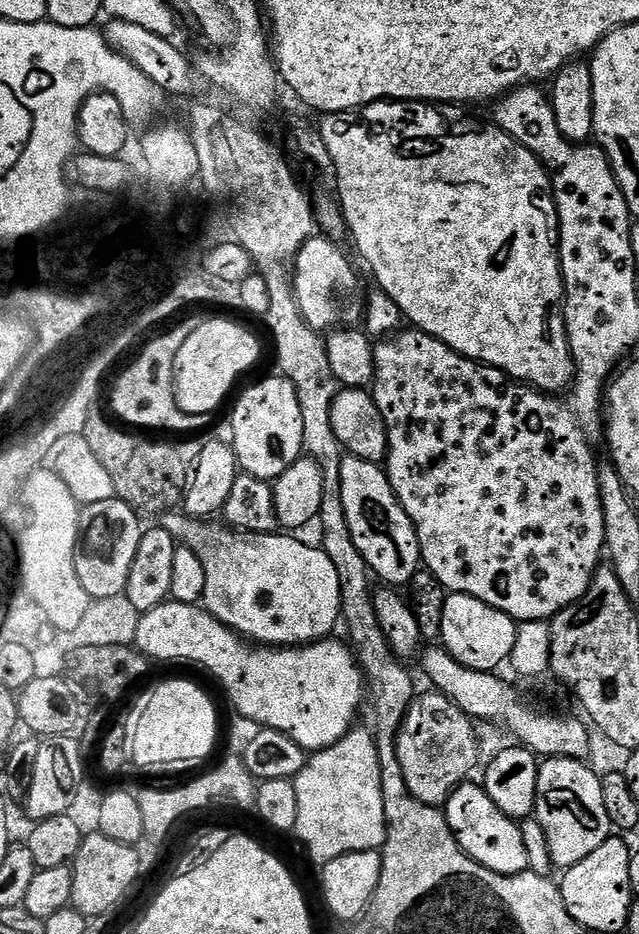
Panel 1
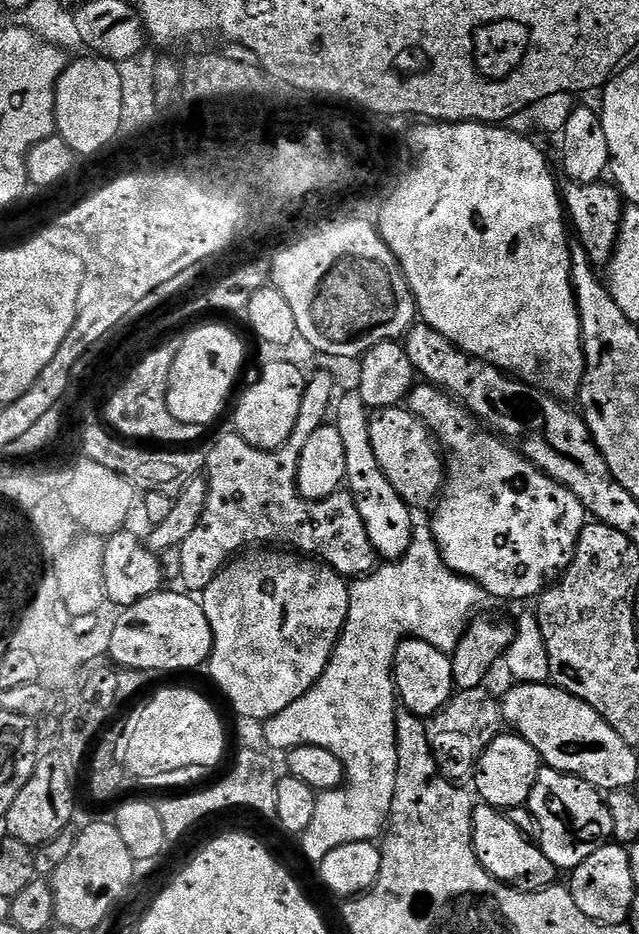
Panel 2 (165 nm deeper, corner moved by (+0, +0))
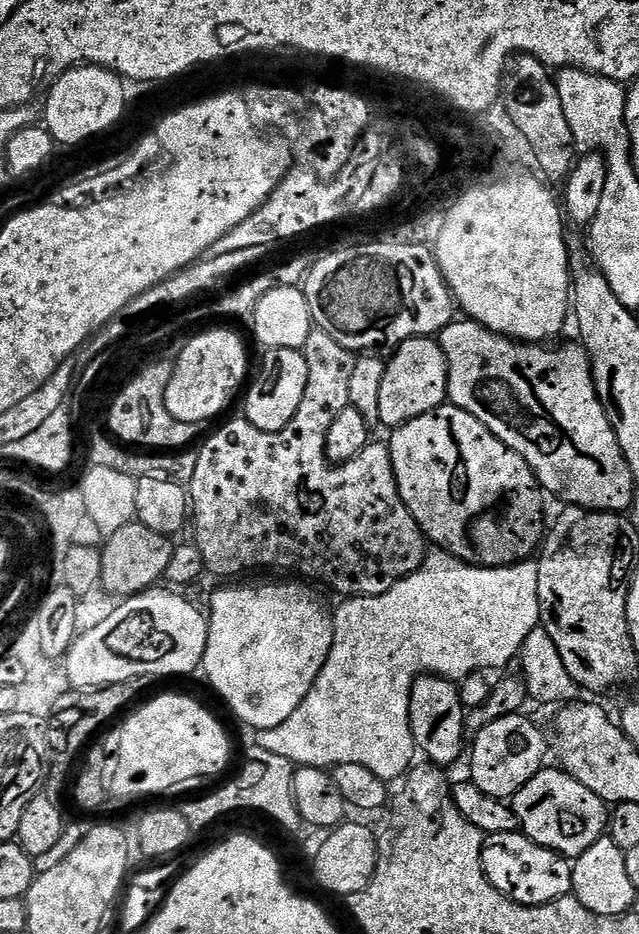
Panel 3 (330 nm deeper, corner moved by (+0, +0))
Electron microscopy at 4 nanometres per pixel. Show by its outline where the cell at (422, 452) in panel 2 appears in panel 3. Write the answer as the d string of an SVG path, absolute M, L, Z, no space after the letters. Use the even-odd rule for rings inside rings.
M445 402L439 408L400 425L391 436L392 441L387 441L386 447L402 502L406 502L425 537L431 543L433 540L437 549L479 568L509 568L537 555L546 540L546 493L536 480L534 470L530 470L526 458L522 458L522 454L514 454L514 450L482 426L474 414Z

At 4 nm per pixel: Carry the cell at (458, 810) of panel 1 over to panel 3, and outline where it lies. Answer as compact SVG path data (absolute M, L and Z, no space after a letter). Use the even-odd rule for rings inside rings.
M523 831L485 836L482 870L503 896L528 908L540 908L569 895L572 890L572 864L556 852L535 844Z

